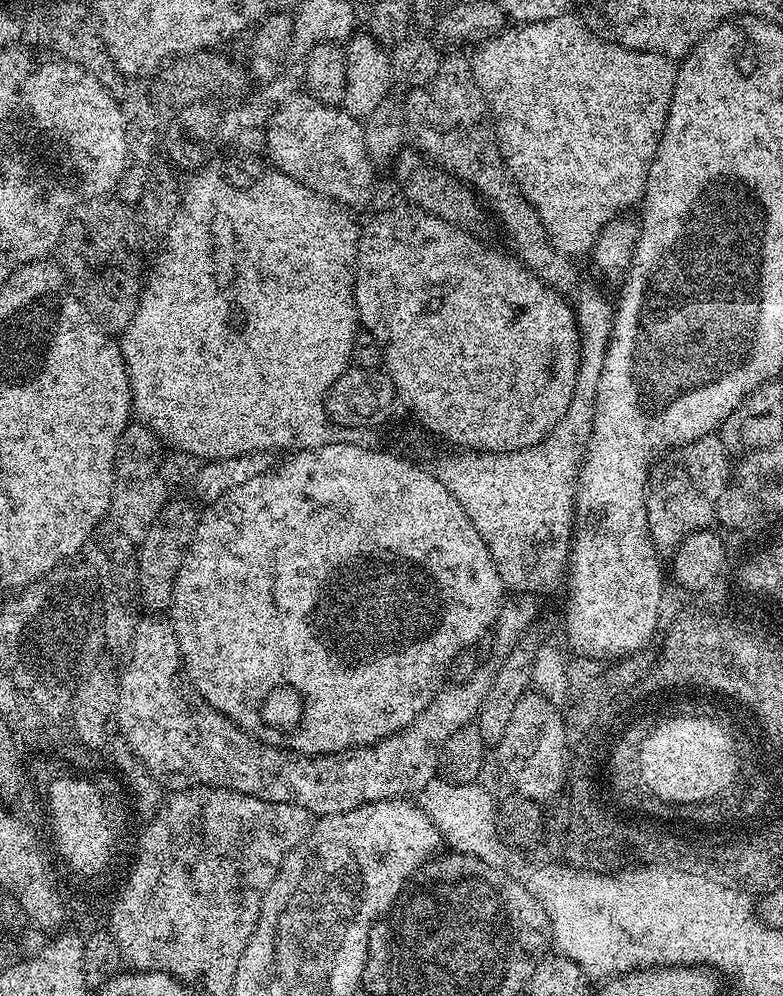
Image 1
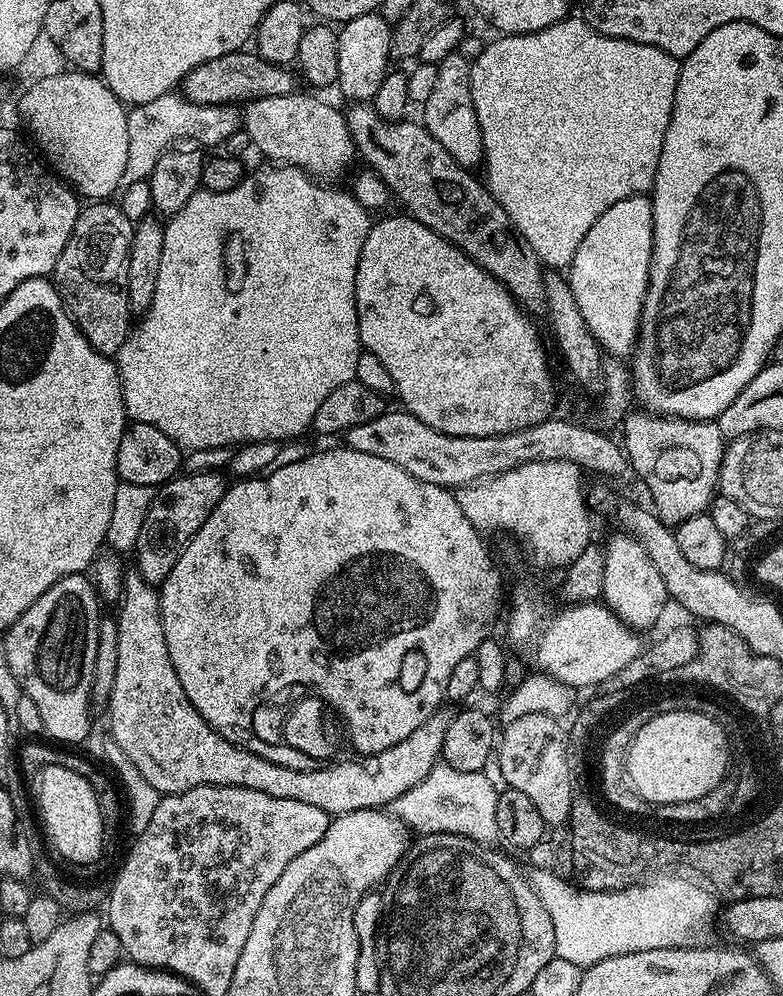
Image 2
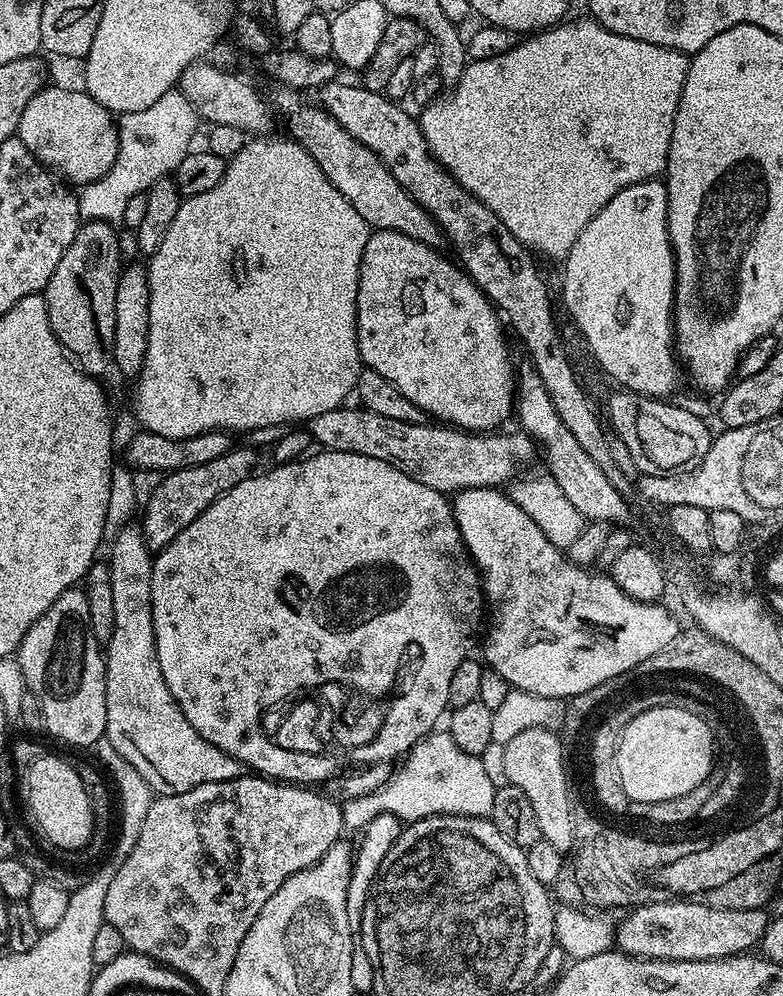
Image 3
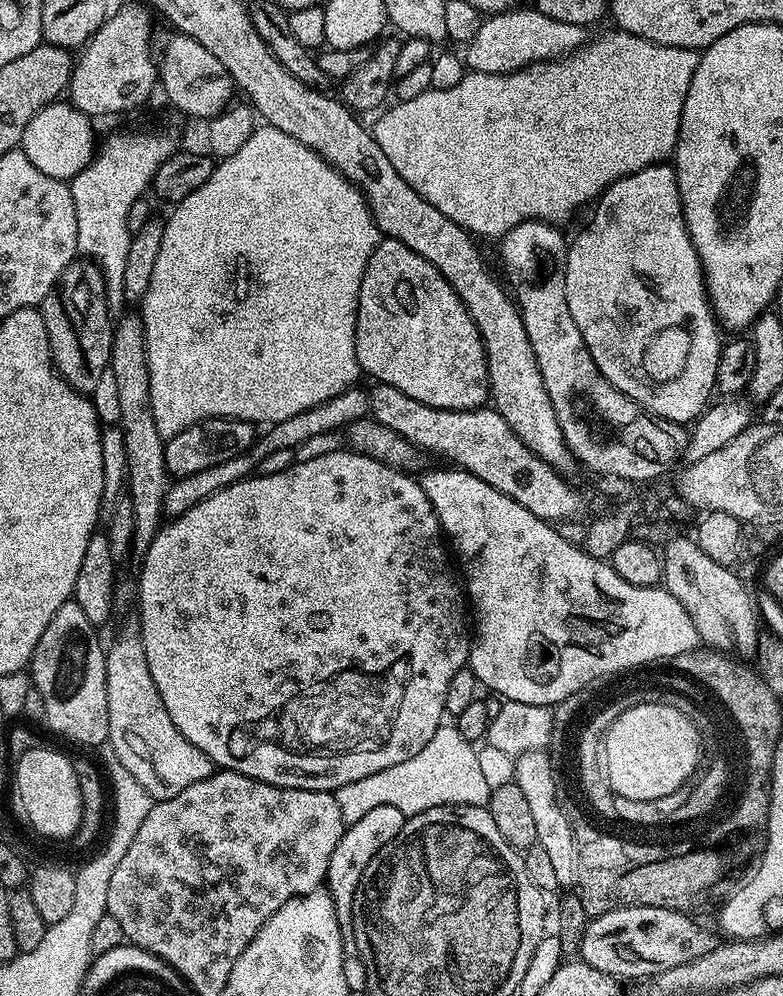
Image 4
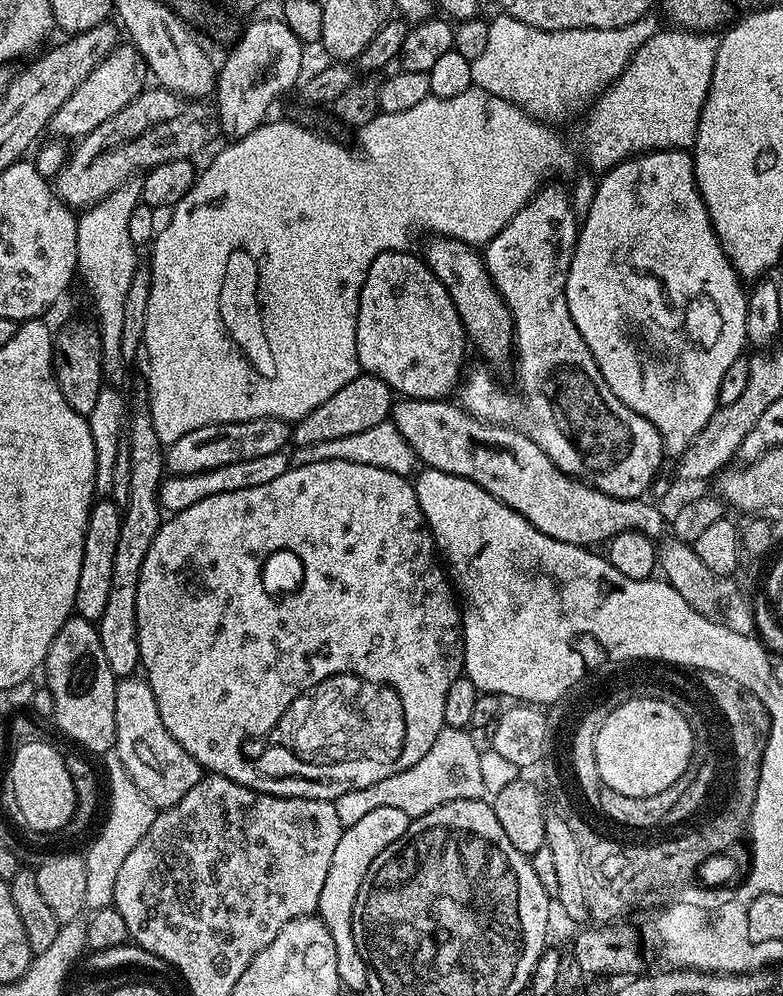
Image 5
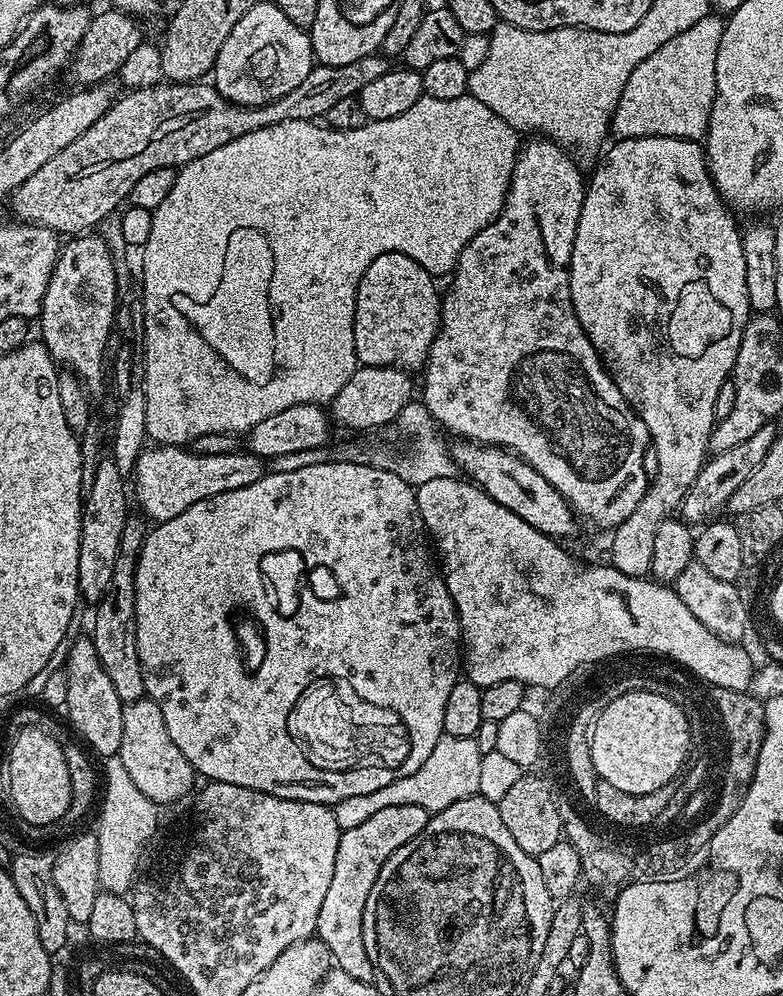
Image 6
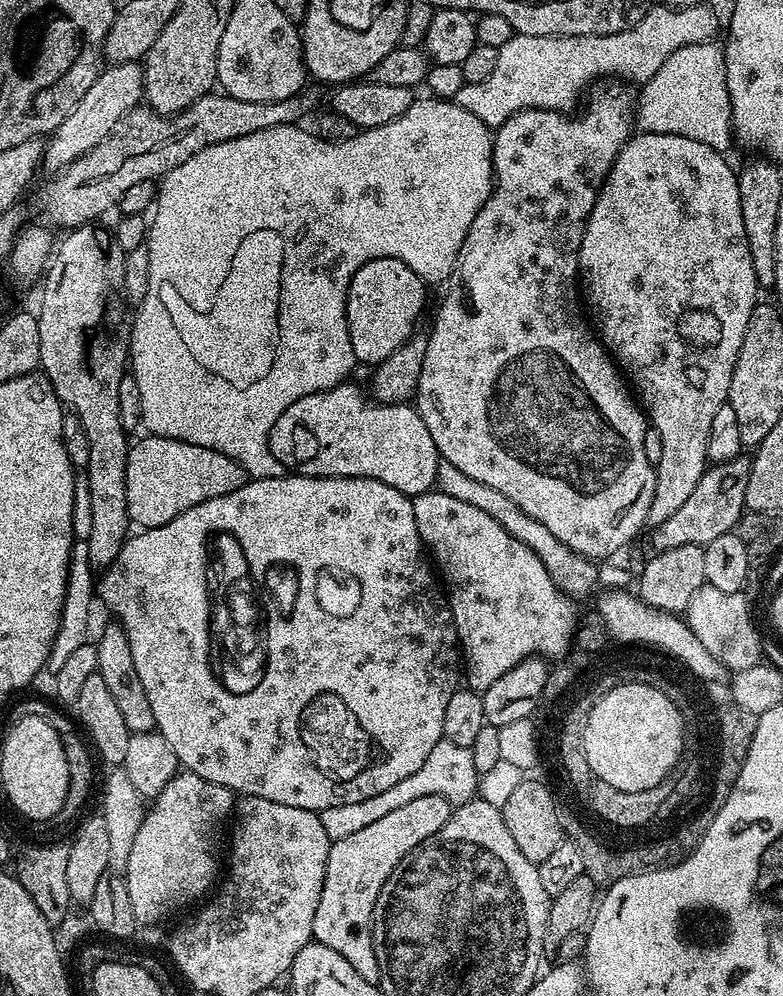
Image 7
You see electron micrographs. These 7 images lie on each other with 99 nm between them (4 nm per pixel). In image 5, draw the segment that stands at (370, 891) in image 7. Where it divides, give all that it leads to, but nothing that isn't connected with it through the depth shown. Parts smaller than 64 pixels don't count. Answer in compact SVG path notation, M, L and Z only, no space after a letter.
M378 806L378 810L370 810L354 826L344 828L340 833L338 847L334 849L334 858L330 858L330 870L326 874L326 886L322 886L319 915L332 931L336 943L336 951L340 953L341 961L348 962L352 951L357 951L358 940L354 935L354 917L357 915L356 899L364 879L372 870L372 863L380 853L389 848L395 840L406 834L410 817L394 806Z

